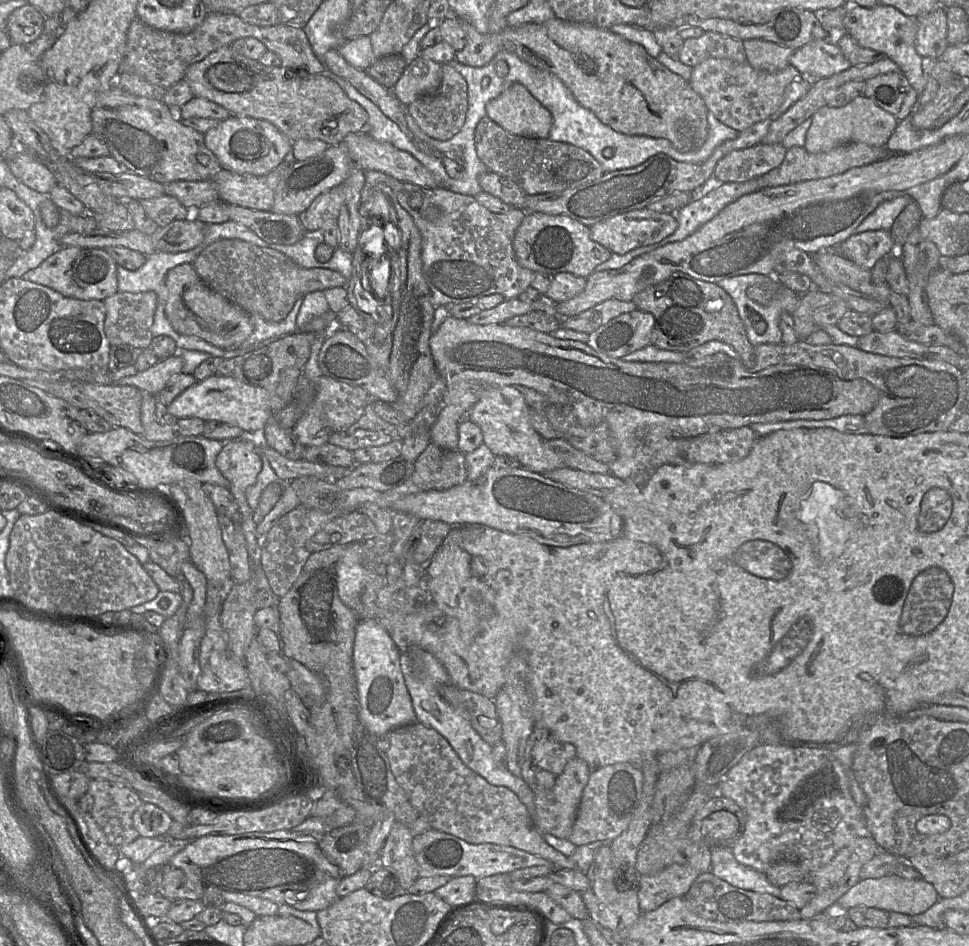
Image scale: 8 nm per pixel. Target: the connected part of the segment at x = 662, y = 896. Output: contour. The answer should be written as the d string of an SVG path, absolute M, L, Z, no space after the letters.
M673 864L653 875L643 875L638 882L641 912L657 909L674 897L684 897L700 873L692 867Z

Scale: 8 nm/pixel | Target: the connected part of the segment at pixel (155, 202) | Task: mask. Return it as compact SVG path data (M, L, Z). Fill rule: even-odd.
M165 194L139 201L145 213L155 221L160 228L167 226L172 221L187 219L193 212L182 205L177 198Z

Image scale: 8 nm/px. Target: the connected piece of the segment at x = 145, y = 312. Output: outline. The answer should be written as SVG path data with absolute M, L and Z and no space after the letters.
M118 291L102 301L106 308L104 330L110 345L150 349L154 338L151 327L157 307L157 294L153 291Z

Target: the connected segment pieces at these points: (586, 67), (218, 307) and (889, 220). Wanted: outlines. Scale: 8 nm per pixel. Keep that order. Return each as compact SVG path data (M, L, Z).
M558 18L519 27L507 26L498 33L481 34L464 20L462 28L466 33L467 43L463 49L456 51L454 59L463 65L482 67L498 52L507 51L526 63L556 76L571 91L580 105L591 110L602 123L619 133L665 138L680 152L695 151L707 139L709 109L689 81L669 70L657 58L651 57L643 46L627 41L610 29Z
M191 263L170 269L166 275L165 284L168 289L165 305L166 317L178 333L197 336L223 349L238 348L253 333L251 315L208 287Z
M900 196L882 202L860 223L860 225L855 229L854 234L874 230L889 231L896 217L911 201L913 201L913 199L909 196Z

